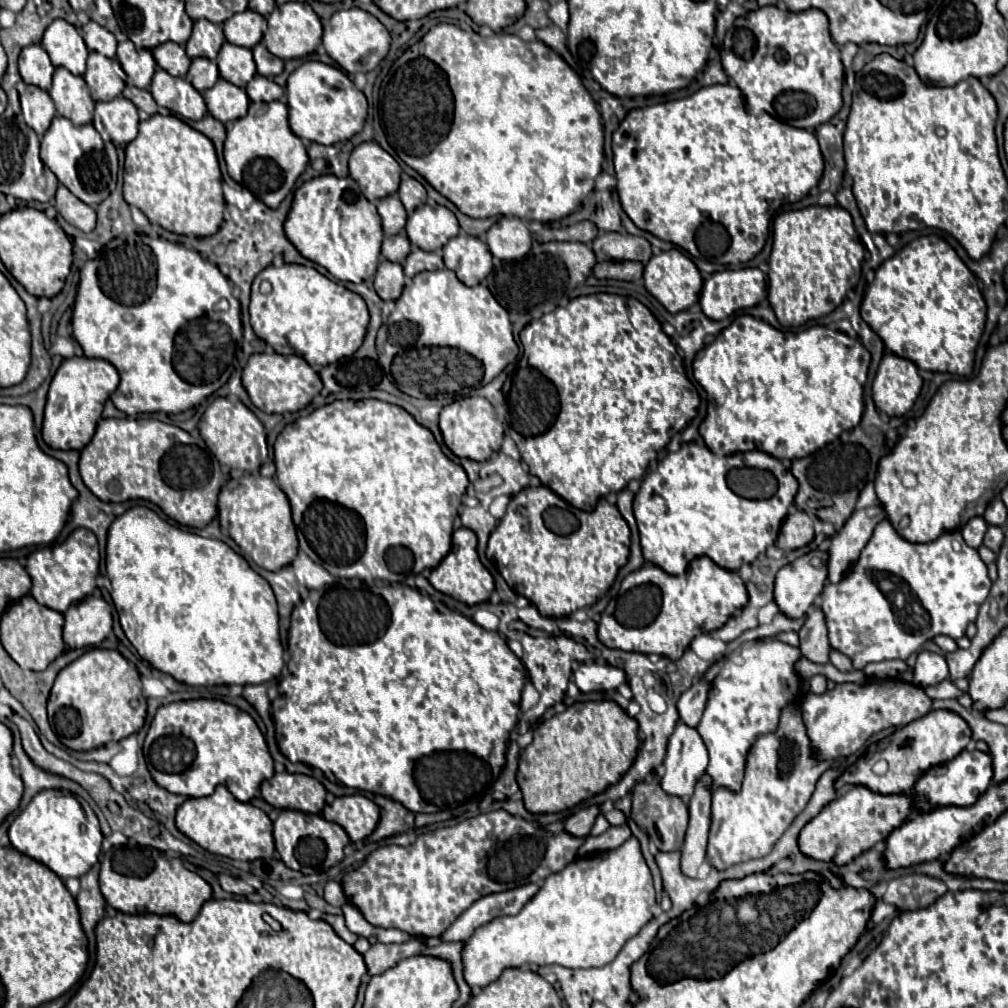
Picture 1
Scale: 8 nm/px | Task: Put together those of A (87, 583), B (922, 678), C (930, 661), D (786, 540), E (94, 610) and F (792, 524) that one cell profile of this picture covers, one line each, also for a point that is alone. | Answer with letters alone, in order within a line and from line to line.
A
B C
D F
E

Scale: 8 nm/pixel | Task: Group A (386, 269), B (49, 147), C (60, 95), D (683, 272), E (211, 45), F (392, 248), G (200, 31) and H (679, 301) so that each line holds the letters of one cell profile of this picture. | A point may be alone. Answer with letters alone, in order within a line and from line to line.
A
B
C
D H
E G
F

